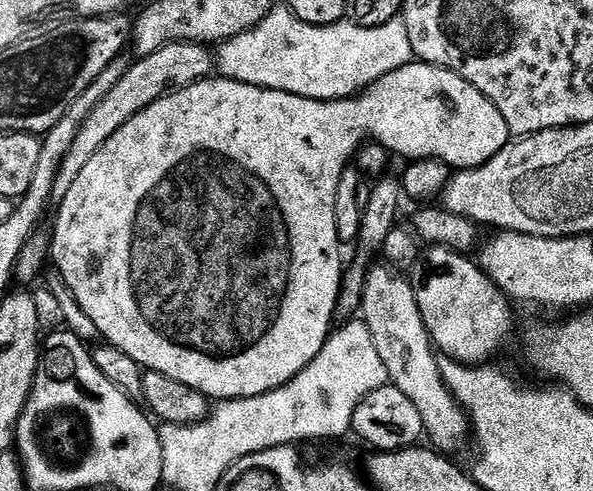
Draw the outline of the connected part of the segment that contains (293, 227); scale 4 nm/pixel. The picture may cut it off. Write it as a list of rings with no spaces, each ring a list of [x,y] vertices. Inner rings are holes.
[[[419,60],[384,74],[382,80],[370,84],[351,98],[329,102],[258,88],[219,76],[203,78],[200,82],[183,86],[180,90],[173,90],[154,100],[150,108],[138,112],[134,120],[122,124],[122,128],[118,128],[118,132],[114,132],[114,136],[110,136],[110,140],[106,140],[106,144],[102,144],[102,148],[94,152],[90,164],[82,168],[82,173],[78,180],[74,180],[70,192],[59,199],[60,211],[56,214],[56,227],[50,230],[50,258],[54,269],[59,272],[62,280],[66,280],[82,312],[86,312],[86,316],[94,320],[100,338],[107,345],[116,346],[126,352],[126,356],[130,356],[130,360],[134,360],[145,371],[161,373],[178,384],[204,394],[209,400],[262,396],[298,376],[298,372],[302,372],[302,368],[306,368],[306,364],[310,364],[310,360],[314,360],[314,356],[322,352],[334,329],[332,317],[337,317],[338,314],[341,282],[346,269],[346,262],[340,259],[342,243],[334,224],[338,180],[342,180],[342,172],[349,169],[357,150],[369,140],[384,147],[389,155],[396,157],[397,154],[403,160],[433,158],[459,172],[478,168],[498,156],[498,152],[502,152],[502,148],[508,145],[510,135],[506,120],[502,120],[502,112],[498,112],[498,108],[494,108],[494,104],[486,100],[486,96],[482,96],[482,92],[478,92],[474,84],[462,80],[462,76],[446,68]],[[142,202],[160,202],[160,212],[156,218],[150,218],[150,224],[156,226],[142,228],[142,232],[146,232],[146,238],[142,236],[140,250],[136,234],[140,230],[138,222],[144,210]],[[142,294],[152,294],[152,302],[158,302],[158,314],[144,314],[146,310],[142,306]]]

